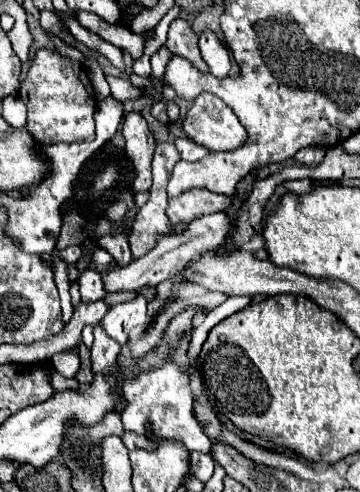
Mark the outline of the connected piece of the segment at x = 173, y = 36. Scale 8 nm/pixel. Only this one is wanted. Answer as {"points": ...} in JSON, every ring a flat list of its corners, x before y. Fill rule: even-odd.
{"points":[[176,19,172,25,170,25,170,31,168,31,168,41,166,41,166,47,174,53,174,55,180,55,184,59,188,59,194,67,198,67,202,73,208,73,208,65,204,63,200,51,198,51,198,37,194,35,190,23,182,21,182,19]]}

